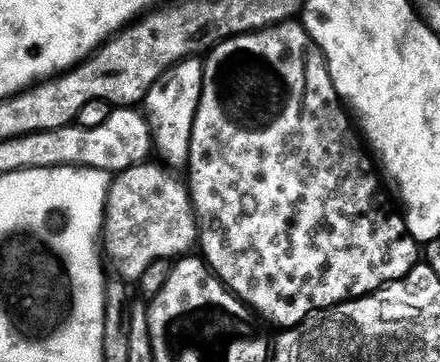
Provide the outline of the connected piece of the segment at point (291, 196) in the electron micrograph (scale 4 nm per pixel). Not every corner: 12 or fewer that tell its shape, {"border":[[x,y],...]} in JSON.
{"border":[[295,20],[203,58],[208,268],[286,330],[421,260]]}

